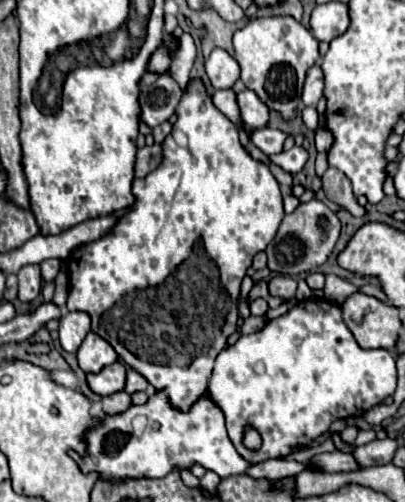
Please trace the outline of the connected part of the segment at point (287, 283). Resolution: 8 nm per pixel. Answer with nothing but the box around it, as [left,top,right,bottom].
[269,276,297,298]

